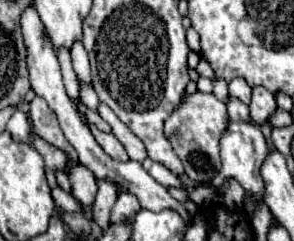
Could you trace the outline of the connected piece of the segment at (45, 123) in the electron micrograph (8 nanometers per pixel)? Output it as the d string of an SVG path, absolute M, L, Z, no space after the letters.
M34 97L30 101L30 117L34 121L34 133L38 133L40 137L44 137L50 145L56 145L58 149L66 151L70 155L72 161L76 161L76 151L68 145L58 121L56 121L56 115L54 111L48 107L48 103L42 99L42 97Z

